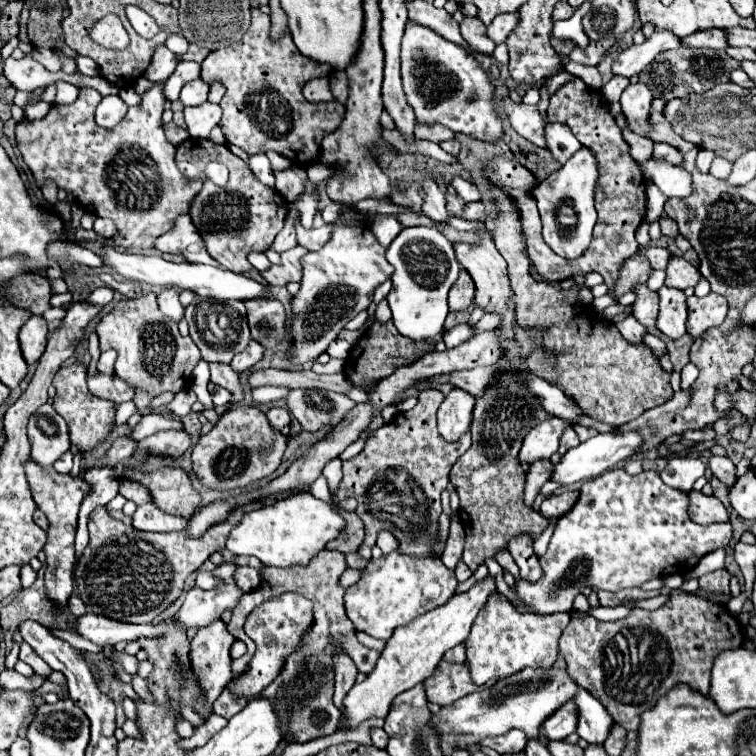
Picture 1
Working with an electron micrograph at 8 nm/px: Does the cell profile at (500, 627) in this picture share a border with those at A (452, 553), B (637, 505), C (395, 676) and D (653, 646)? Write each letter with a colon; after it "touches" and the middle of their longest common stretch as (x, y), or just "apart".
A: apart
B: touches (555, 613)
C: touches (476, 615)
D: touches (561, 633)

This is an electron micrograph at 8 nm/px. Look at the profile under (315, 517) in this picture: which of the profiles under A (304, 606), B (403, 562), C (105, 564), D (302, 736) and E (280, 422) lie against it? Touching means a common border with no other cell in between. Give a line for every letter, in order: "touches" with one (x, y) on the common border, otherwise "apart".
A: apart
B: apart
C: touches (252, 510)
D: touches (296, 565)
E: apart

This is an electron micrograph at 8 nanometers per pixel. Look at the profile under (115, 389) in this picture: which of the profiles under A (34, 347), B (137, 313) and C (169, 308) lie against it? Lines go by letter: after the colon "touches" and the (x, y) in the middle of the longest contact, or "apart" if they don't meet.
A: apart
B: touches (128, 384)
C: apart

